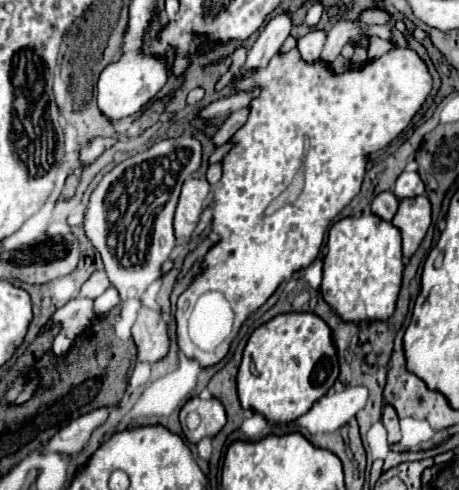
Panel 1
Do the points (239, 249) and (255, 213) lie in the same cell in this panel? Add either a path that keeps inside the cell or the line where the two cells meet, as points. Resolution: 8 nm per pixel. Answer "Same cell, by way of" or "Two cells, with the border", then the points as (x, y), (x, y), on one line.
Same cell, by way of (247, 231)

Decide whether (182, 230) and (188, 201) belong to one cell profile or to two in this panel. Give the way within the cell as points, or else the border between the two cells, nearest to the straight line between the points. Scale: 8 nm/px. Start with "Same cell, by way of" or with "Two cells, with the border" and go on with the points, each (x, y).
Same cell, by way of (179, 216)

